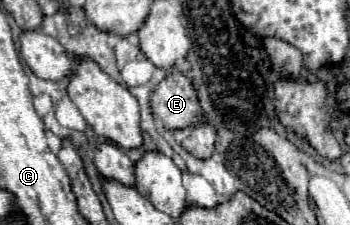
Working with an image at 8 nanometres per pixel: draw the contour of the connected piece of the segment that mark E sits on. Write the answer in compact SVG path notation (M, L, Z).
M172 70L150 96L152 112L164 122L168 130L190 128L200 116L198 90L186 74Z

